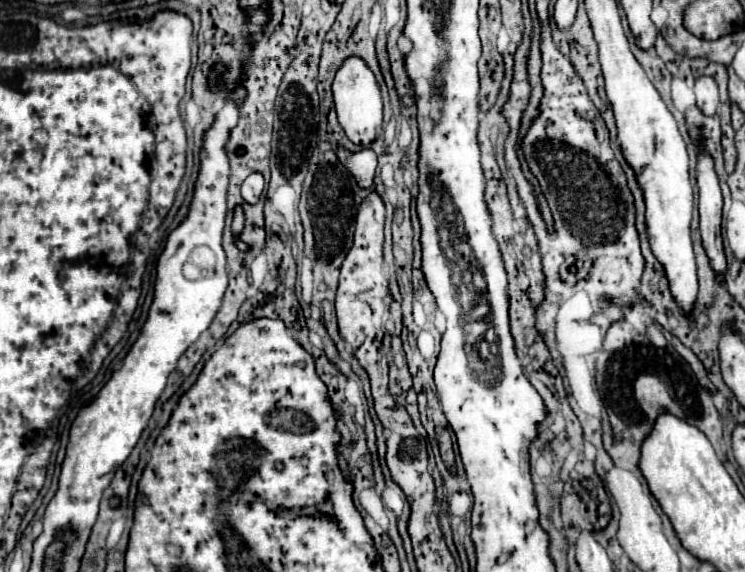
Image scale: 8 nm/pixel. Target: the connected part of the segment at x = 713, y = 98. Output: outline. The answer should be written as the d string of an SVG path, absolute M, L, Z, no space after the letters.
M711 76L697 78L697 82L695 82L695 96L697 96L697 106L705 114L715 114L717 112L717 106L719 106L719 86L717 86L715 78L711 78Z

